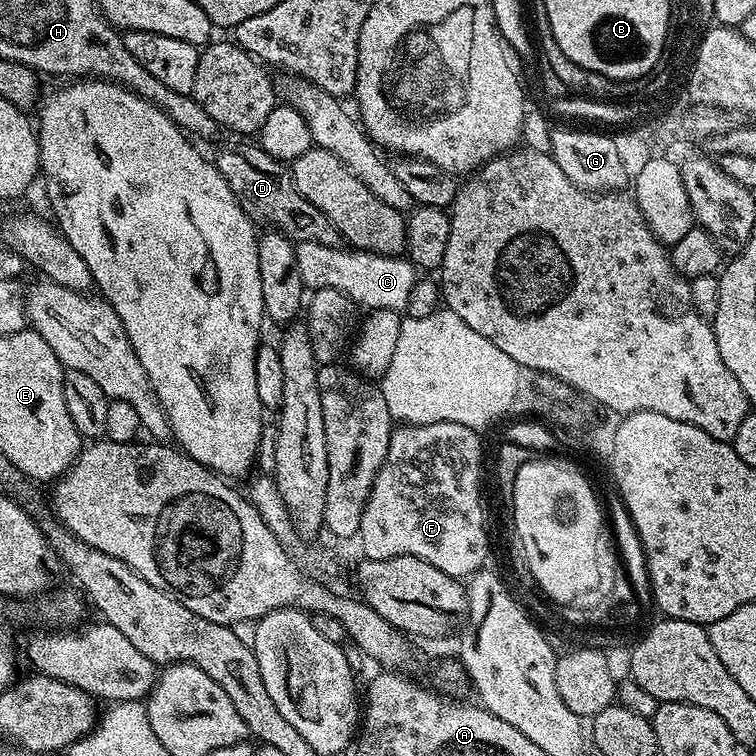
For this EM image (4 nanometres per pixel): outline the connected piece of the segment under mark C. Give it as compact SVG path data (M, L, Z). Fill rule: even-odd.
M311 240L296 244L296 261L305 289L338 290L364 310L400 312L411 302L416 288L418 269L403 255L379 256L371 250L351 250L346 246L330 248Z

